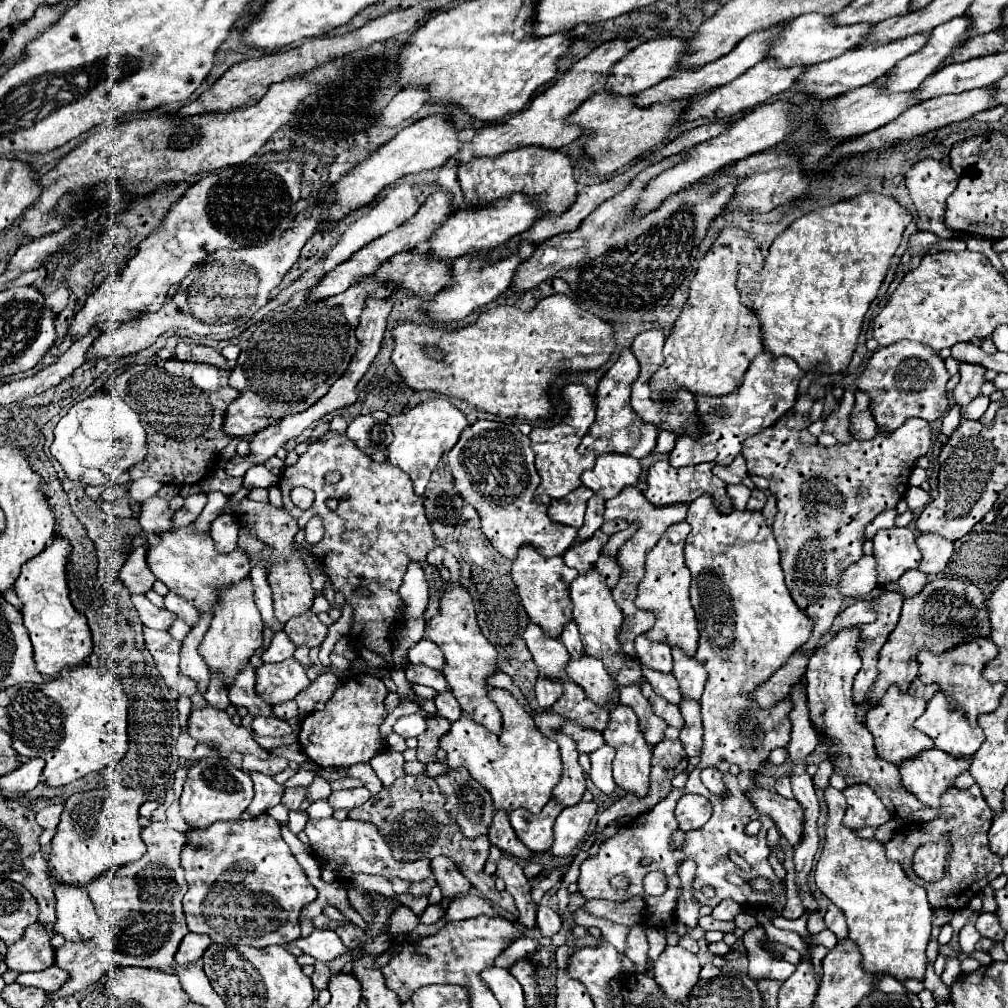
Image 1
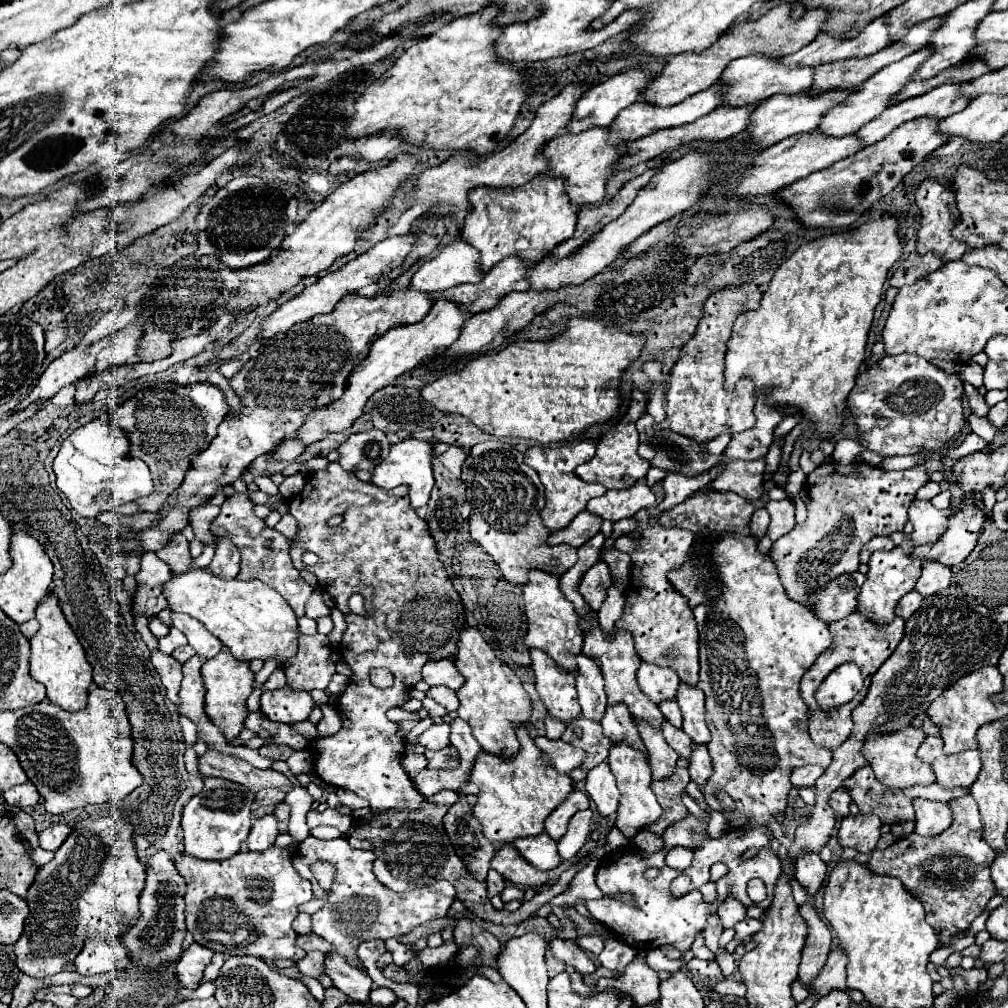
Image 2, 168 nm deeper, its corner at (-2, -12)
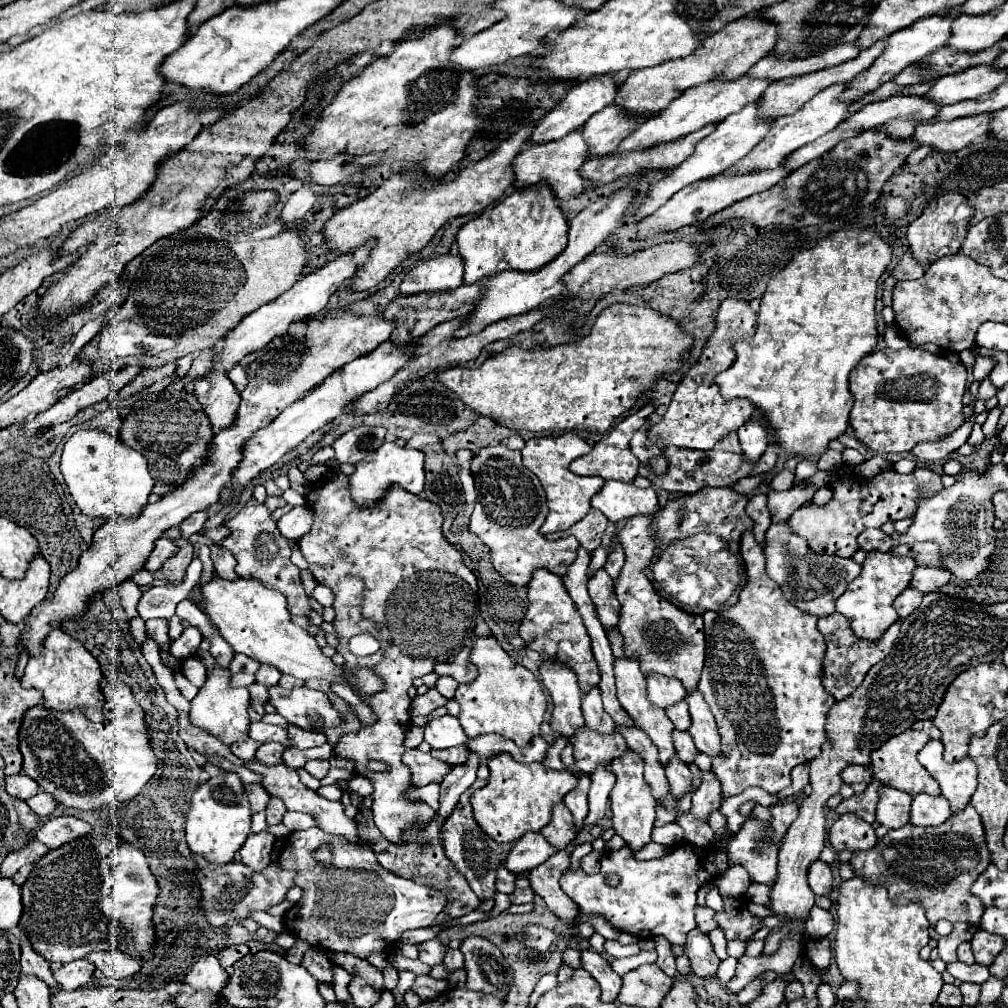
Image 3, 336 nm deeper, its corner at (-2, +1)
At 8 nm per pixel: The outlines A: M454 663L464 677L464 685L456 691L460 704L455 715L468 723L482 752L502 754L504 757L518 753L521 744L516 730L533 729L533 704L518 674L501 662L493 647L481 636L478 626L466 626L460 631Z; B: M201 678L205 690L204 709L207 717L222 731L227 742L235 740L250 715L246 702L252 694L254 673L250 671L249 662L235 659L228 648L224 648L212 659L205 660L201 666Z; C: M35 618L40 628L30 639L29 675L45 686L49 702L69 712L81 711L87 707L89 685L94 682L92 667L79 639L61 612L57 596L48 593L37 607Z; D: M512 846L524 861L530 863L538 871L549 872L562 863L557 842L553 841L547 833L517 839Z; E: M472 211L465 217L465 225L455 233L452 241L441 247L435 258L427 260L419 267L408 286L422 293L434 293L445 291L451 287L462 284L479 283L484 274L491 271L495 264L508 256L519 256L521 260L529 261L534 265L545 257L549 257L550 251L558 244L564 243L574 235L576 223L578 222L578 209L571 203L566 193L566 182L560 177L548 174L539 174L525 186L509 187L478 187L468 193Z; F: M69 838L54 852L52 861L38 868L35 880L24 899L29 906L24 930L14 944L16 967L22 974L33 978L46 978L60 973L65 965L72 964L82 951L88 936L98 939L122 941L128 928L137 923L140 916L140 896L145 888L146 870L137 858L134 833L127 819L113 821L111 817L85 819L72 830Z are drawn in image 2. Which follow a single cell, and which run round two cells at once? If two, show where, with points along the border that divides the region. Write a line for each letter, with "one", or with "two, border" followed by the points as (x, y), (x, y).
A: one
B: one
C: one
D: one
E: two, border (458, 231), (459, 235), (478, 252), (478, 266), (483, 274)
F: one

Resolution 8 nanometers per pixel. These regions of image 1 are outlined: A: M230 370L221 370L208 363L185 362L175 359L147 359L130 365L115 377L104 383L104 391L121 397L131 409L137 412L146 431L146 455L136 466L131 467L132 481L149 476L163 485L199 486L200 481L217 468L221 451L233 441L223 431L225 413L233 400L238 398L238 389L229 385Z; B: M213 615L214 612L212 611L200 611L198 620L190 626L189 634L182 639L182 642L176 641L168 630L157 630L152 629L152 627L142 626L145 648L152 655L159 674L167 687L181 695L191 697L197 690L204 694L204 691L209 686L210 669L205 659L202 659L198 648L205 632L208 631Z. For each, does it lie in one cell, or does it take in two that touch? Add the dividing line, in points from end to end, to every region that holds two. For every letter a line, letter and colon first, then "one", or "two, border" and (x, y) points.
A: one
B: two, border (181, 642), (178, 667), (196, 683), (198, 689)

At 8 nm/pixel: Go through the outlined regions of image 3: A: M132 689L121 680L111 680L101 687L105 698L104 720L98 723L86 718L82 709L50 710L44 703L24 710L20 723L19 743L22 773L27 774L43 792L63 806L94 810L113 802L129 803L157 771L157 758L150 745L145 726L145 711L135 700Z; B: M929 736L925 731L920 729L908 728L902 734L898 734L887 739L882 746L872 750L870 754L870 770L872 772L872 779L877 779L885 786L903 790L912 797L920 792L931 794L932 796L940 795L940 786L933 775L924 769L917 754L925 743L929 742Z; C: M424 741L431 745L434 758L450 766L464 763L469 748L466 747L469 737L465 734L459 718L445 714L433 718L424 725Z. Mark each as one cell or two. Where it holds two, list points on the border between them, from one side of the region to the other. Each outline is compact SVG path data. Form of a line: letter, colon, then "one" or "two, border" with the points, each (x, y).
A: one
B: one
C: two, border (465, 745), (452, 745), (450, 747), (433, 749)

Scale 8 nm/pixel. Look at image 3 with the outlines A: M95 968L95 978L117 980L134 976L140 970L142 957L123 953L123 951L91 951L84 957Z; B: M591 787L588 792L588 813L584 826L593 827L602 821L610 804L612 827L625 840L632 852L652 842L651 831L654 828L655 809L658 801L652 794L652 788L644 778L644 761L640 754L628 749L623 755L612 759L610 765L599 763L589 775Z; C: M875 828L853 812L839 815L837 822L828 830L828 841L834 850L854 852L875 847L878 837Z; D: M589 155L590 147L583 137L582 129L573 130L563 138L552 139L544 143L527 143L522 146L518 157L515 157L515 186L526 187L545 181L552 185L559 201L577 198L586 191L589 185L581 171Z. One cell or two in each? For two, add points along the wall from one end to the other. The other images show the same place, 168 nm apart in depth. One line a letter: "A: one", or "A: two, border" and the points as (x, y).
A: one
B: two, border (610, 765), (609, 768), (615, 776), (615, 782), (609, 793), (609, 803)
C: one
D: one

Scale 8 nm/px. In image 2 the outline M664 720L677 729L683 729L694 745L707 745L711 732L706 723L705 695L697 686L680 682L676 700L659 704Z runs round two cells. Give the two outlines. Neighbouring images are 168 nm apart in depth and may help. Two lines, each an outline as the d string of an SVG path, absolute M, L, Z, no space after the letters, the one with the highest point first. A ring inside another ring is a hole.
M680 682L676 702L682 714L682 729L694 745L707 745L711 732L706 723L705 695L697 686Z
M676 700L664 701L664 703L659 704L658 707L661 713L663 713L664 720L671 723L673 727L682 729L682 714Z

